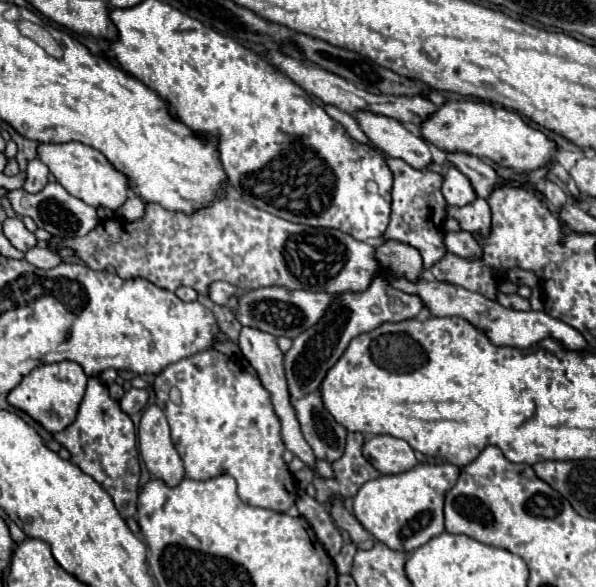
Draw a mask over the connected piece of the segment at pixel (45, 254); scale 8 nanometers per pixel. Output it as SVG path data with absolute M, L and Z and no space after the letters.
M30 248L26 254L24 254L24 260L34 264L36 268L42 268L42 270L48 270L48 268L54 268L60 264L60 256L48 248Z

